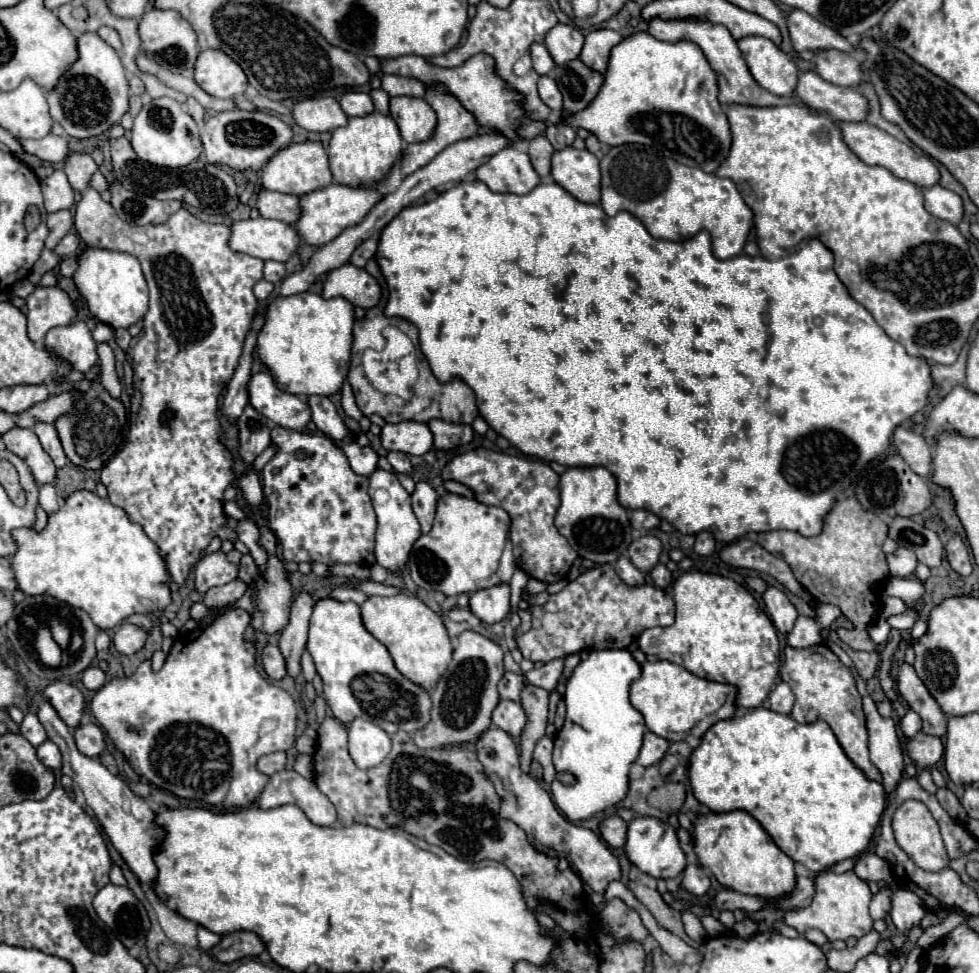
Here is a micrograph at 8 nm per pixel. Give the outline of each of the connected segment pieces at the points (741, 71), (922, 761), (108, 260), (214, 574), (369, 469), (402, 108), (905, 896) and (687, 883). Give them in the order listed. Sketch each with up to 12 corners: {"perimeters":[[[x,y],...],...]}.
{"perimeters":[[[649,21],[659,41],[691,41],[717,73],[719,103],[795,103],[763,89],[727,27]],[[931,735],[909,739],[909,757],[931,767],[943,757],[943,741]],[[87,249],[73,281],[89,311],[131,327],[149,309],[139,261]],[[223,551],[195,565],[199,593],[237,579],[239,567]],[[355,441],[343,445],[351,469],[371,475],[377,469],[379,455],[371,447]],[[393,97],[405,143],[433,137],[437,115],[425,99]],[[893,889],[891,919],[909,931],[927,913],[923,901]],[[687,865],[683,887],[705,895],[711,881],[701,865]]]}

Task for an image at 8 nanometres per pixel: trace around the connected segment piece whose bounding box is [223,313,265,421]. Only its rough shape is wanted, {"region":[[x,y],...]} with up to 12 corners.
{"region":[[257,313],[227,385],[223,415],[235,421],[249,403],[253,351],[263,327]]}

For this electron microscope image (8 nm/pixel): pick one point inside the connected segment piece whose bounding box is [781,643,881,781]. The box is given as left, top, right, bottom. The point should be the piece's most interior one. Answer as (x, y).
(824, 688)

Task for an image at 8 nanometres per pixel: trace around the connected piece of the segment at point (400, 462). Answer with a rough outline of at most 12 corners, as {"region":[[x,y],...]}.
{"region":[[387,453],[387,461],[397,473],[411,473],[405,453]]}

